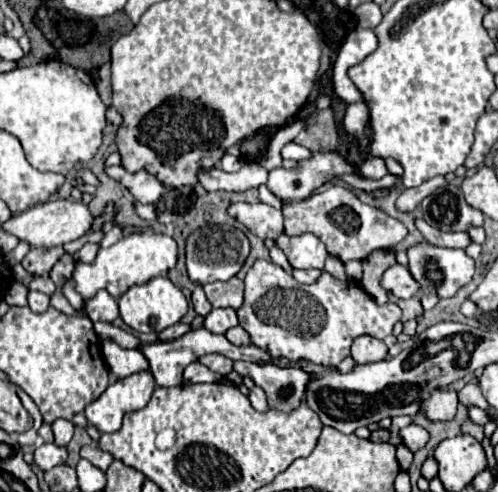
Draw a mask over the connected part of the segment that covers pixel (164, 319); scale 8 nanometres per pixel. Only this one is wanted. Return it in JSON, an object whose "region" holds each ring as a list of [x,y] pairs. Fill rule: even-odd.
{"region":[[[156,277],[148,281],[148,285],[134,285],[120,297],[118,305],[124,323],[138,333],[160,333],[162,329],[180,323],[180,319],[188,311],[188,301],[184,293],[168,277]]]}

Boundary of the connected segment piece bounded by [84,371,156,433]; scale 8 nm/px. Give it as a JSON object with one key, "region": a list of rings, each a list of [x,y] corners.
{"region":[[[140,371],[112,383],[96,401],[92,401],[84,415],[100,433],[114,433],[122,425],[126,413],[144,409],[156,389],[150,371]]]}

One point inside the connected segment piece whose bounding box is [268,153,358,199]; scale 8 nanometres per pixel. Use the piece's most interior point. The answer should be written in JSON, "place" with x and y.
{"place":[296,183]}

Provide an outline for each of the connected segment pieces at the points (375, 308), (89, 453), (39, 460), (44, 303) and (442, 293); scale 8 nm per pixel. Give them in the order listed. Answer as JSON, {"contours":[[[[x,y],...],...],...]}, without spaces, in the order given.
{"contours":[[[[256,261],[250,271],[246,273],[246,293],[244,293],[244,305],[238,309],[240,325],[248,331],[252,343],[260,349],[270,351],[272,359],[288,359],[288,361],[310,361],[314,365],[322,367],[336,367],[344,357],[350,355],[350,345],[360,335],[370,335],[376,339],[384,339],[392,333],[392,327],[396,321],[400,321],[402,311],[396,303],[376,305],[374,299],[362,291],[352,281],[338,281],[328,273],[322,273],[320,281],[312,285],[298,283],[292,275],[288,275],[282,267],[270,263],[270,261]]],[[[92,445],[82,447],[80,455],[82,455],[84,459],[88,459],[88,461],[90,461],[94,467],[102,469],[102,471],[106,471],[106,469],[108,469],[108,465],[114,461],[114,457],[112,457],[110,453],[106,453],[106,451],[98,449],[98,447],[92,447]]],[[[44,443],[34,451],[34,465],[38,465],[42,471],[50,471],[56,465],[64,465],[66,457],[66,447],[58,447],[56,443]]],[[[30,291],[28,293],[28,305],[30,305],[30,309],[34,313],[44,313],[48,309],[48,305],[50,305],[50,297],[40,293],[40,291]]],[[[422,241],[408,249],[408,269],[416,279],[416,283],[420,285],[422,295],[436,291],[440,299],[448,299],[448,297],[454,297],[454,293],[462,285],[470,283],[474,275],[474,261],[464,253],[464,249],[440,249]]]]}

